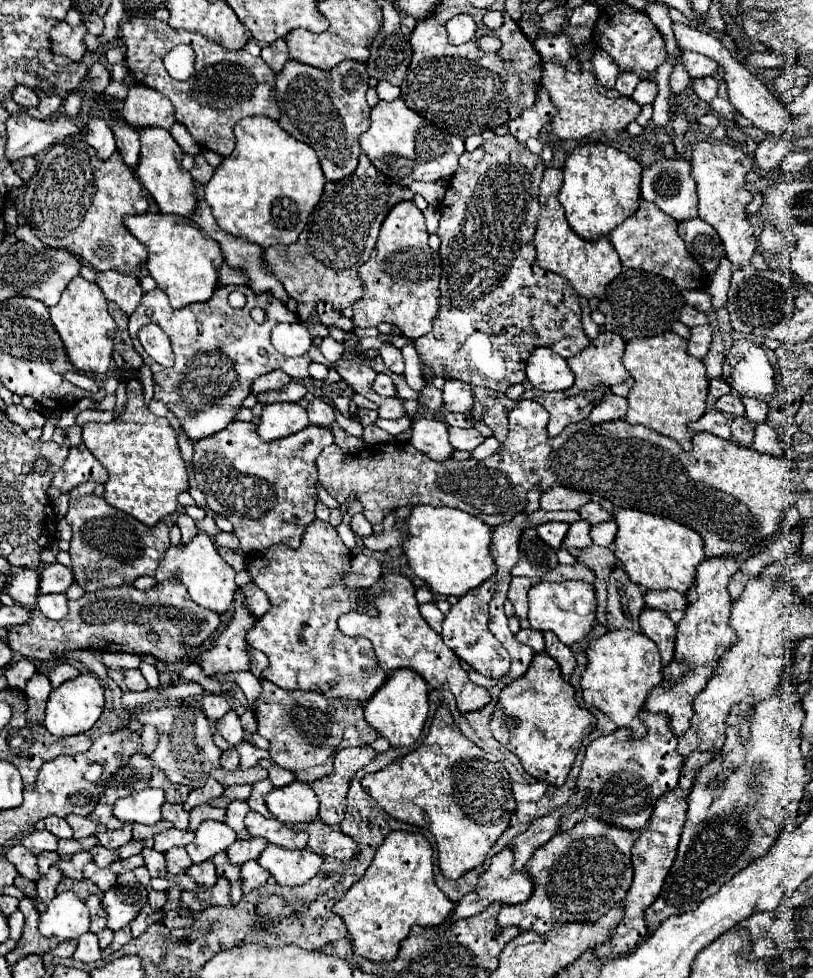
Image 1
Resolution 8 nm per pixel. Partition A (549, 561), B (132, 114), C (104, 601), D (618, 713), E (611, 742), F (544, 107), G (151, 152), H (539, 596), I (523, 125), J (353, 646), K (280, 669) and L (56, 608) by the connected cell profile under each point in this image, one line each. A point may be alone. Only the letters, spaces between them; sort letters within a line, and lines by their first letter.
A
B
C
D
E
F I
G
H
J K
L

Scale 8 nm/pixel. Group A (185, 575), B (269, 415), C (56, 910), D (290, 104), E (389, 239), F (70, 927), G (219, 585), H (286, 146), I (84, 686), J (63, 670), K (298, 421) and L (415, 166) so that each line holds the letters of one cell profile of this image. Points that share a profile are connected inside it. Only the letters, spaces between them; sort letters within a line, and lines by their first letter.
A G
B K
C F
D
E
H
I
J
L

